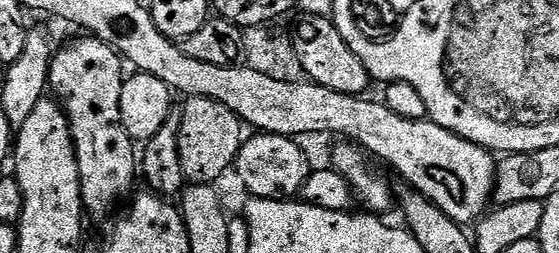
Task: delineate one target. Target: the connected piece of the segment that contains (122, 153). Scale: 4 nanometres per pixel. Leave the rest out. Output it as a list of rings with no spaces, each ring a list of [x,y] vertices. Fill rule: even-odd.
[[[94,37],[79,38],[83,39],[75,39],[68,47],[60,51],[58,48],[52,54],[49,87],[71,126],[83,210],[90,218],[92,215],[95,219],[103,219],[123,198],[126,200],[132,194],[135,175],[137,179],[137,147],[121,121],[124,60],[105,41]]]

